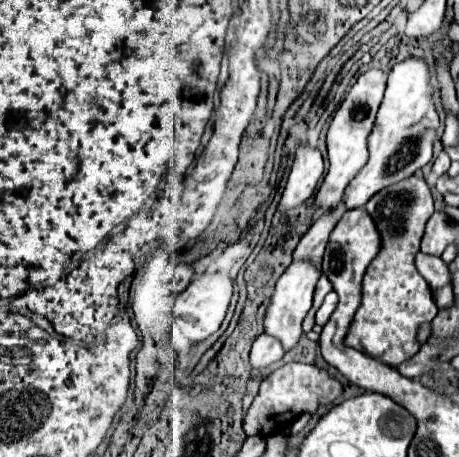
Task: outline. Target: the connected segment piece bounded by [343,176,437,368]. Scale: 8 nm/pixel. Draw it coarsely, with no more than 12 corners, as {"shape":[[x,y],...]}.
{"shape":[[423,178],[373,196],[383,246],[343,342],[395,368],[437,316],[415,270],[433,198]]}

